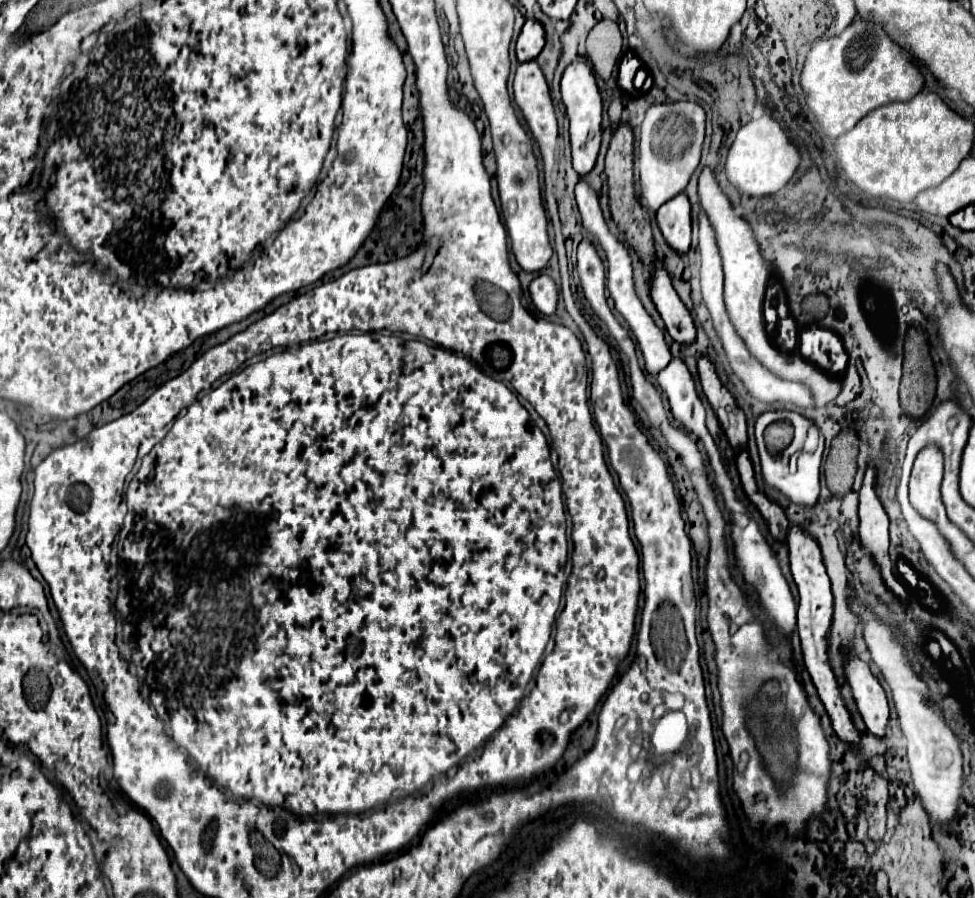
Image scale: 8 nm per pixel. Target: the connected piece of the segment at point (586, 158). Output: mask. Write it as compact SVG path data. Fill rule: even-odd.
M584 62L570 64L560 80L562 102L566 106L566 116L570 120L570 144L572 144L572 166L578 176L586 176L592 172L600 140L602 140L602 98L594 80L592 70Z

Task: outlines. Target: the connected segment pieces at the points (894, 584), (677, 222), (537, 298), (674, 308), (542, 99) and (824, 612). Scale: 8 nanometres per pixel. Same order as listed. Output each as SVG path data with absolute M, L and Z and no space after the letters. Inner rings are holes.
M870 464L864 472L864 480L862 480L862 488L860 488L860 506L858 506L858 518L860 518L860 526L858 526L858 536L860 536L860 544L862 548L872 556L872 560L878 564L880 568L880 574L882 574L882 580L884 584L892 590L892 594L896 598L900 598L904 604L910 604L910 598L908 598L908 592L906 588L902 586L902 582L898 582L898 578L894 576L894 564L888 556L888 514L876 494L876 482L878 482L878 468L874 464Z
M684 192L668 200L660 206L656 212L658 228L664 236L664 240L674 248L676 252L688 252L690 250L690 236L692 236L692 216L690 216L690 200Z
M546 274L536 276L536 278L530 282L528 290L530 290L530 296L532 296L534 306L536 306L542 314L550 316L550 314L556 312L558 288L556 288L556 284L554 284L554 280L552 280L550 276L546 276Z
M656 264L654 272L656 274L652 276L650 296L666 324L668 334L678 344L692 344L696 340L696 328L694 328L690 312L686 310L686 306L678 298L676 290L672 288L668 272L660 264Z
M534 60L520 64L518 70L516 70L516 76L514 76L514 102L520 108L526 124L532 132L532 138L538 142L540 156L542 156L542 162L544 162L544 172L550 172L550 168L554 164L556 142L558 142L558 122L556 122L552 100L550 100L548 84L544 80L544 74L542 74L540 66Z
M792 528L788 532L788 546L790 546L790 570L792 570L792 576L794 576L794 582L800 590L798 634L800 634L800 642L802 642L804 664L806 664L810 676L812 676L814 686L818 688L820 700L826 706L826 712L832 720L832 726L834 726L838 738L856 746L858 744L858 732L852 724L850 712L844 706L844 700L838 692L838 684L834 680L834 672L832 672L832 668L828 664L828 656L826 656L826 632L828 632L830 620L832 620L832 590L830 590L830 578L828 578L826 568L822 564L820 548L818 548L816 540L812 536L804 534L800 528Z

